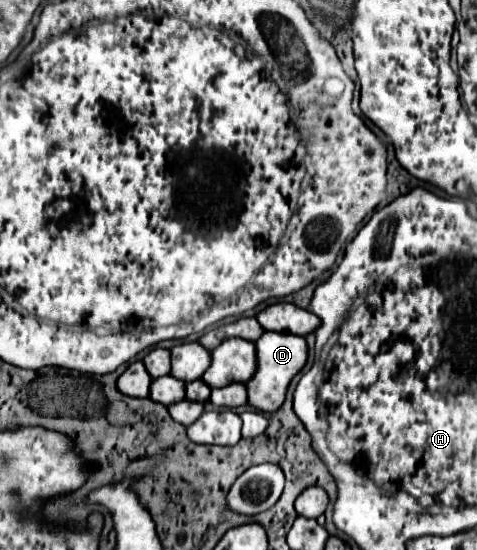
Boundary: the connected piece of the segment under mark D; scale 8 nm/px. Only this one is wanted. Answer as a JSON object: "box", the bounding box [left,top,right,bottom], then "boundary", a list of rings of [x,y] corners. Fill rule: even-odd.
{"box":[245,332,307,412],"boundary":[[[265,332],[261,340],[255,342],[255,348],[257,348],[257,370],[253,378],[245,382],[247,398],[249,398],[249,404],[261,412],[275,412],[285,400],[289,382],[305,366],[307,344],[303,336],[285,334],[285,332]]]}

